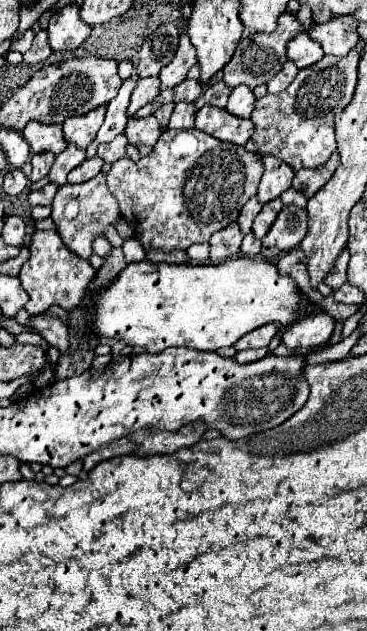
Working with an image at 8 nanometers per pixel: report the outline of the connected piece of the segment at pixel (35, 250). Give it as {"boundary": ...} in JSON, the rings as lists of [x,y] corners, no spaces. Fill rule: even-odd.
{"boundary":[[[35,230],[31,236],[29,254],[29,260],[23,264],[19,272],[21,286],[29,294],[25,310],[37,316],[43,314],[51,304],[59,304],[67,310],[77,308],[87,292],[89,282],[95,276],[95,268],[89,264],[89,260],[73,256],[73,252],[69,252],[65,244],[61,244],[61,236],[57,236],[57,230]]]}

